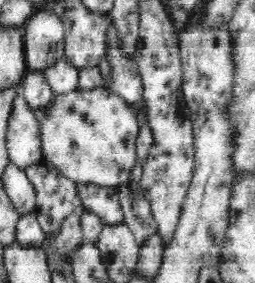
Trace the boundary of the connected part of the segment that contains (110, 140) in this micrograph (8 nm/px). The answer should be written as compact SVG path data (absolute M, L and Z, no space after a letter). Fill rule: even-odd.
M96 86L92 90L76 88L66 94L54 94L46 102L46 106L42 106L39 110L44 113L44 116L38 118L43 161L55 168L59 174L75 183L110 186L112 189L130 182L130 172L132 172L134 164L140 162L136 155L136 138L140 132L140 125L138 125L134 111L111 88L108 90L100 86Z

